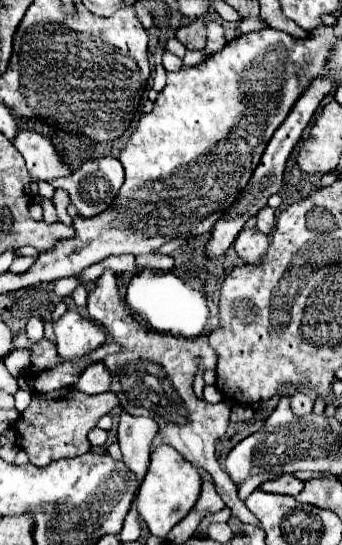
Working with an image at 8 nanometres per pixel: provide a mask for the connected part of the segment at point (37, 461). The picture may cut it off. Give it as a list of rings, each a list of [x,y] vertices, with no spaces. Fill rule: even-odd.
[[[61,388],[47,394],[33,394],[31,406],[21,414],[17,424],[17,444],[29,454],[29,462],[35,466],[47,466],[59,458],[71,458],[89,452],[91,444],[87,434],[97,426],[99,418],[109,414],[117,406],[117,398],[111,392],[87,396],[77,388]]]

